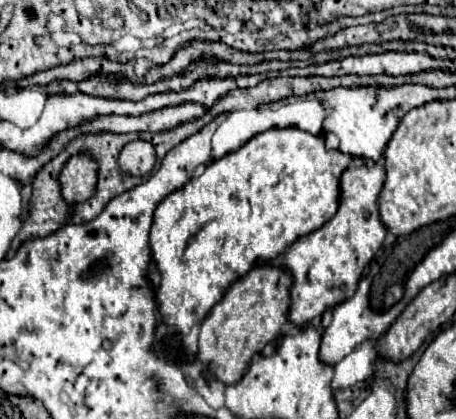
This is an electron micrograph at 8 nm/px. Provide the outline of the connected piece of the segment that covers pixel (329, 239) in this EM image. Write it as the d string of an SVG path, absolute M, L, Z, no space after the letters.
M371 163L363 167L349 167L341 175L341 201L333 219L313 233L299 237L285 253L281 265L291 271L291 309L289 319L301 327L319 317L329 305L337 305L353 297L365 265L379 253L387 227L379 217L377 197L385 183L385 167Z

